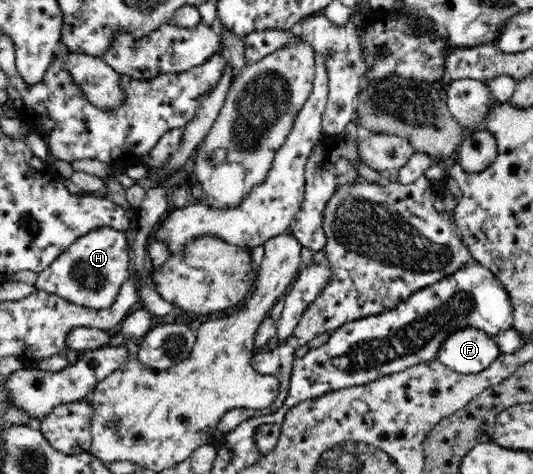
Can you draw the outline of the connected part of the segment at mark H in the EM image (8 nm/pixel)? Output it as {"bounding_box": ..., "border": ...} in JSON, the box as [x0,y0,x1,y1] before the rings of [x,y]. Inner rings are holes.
{"bounding_box":[35,227,130,311],"border":[[[103,227],[75,240],[50,267],[38,274],[35,289],[58,294],[68,302],[94,311],[108,309],[124,282],[130,282],[130,245],[125,233]]]}

